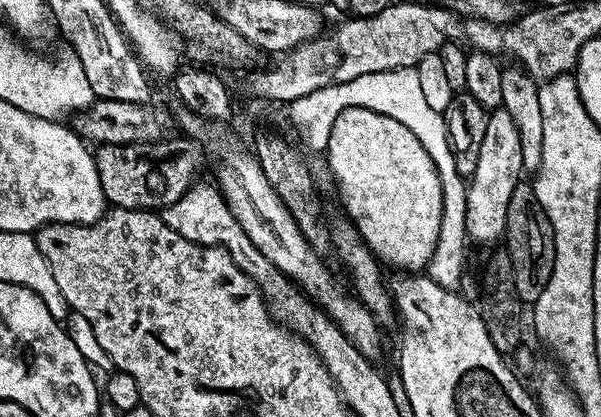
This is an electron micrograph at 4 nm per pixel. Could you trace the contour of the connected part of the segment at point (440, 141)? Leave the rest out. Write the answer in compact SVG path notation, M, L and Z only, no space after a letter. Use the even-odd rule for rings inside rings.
M416 67L388 69L385 72L361 74L351 81L343 81L345 88L336 88L334 83L325 88L317 89L317 96L313 96L313 150L324 149L329 140L329 130L335 118L342 109L351 106L363 106L375 110L379 114L387 114L395 118L419 138L419 146L427 150L431 162L441 179L441 193L443 194L443 212L439 218L439 238L435 242L435 250L431 254L427 265L427 275L444 288L453 290L458 287L457 279L465 268L465 189L466 177L455 170L455 158L451 154L449 135L442 113L431 110L427 98L423 98L423 89L419 87L419 74Z

